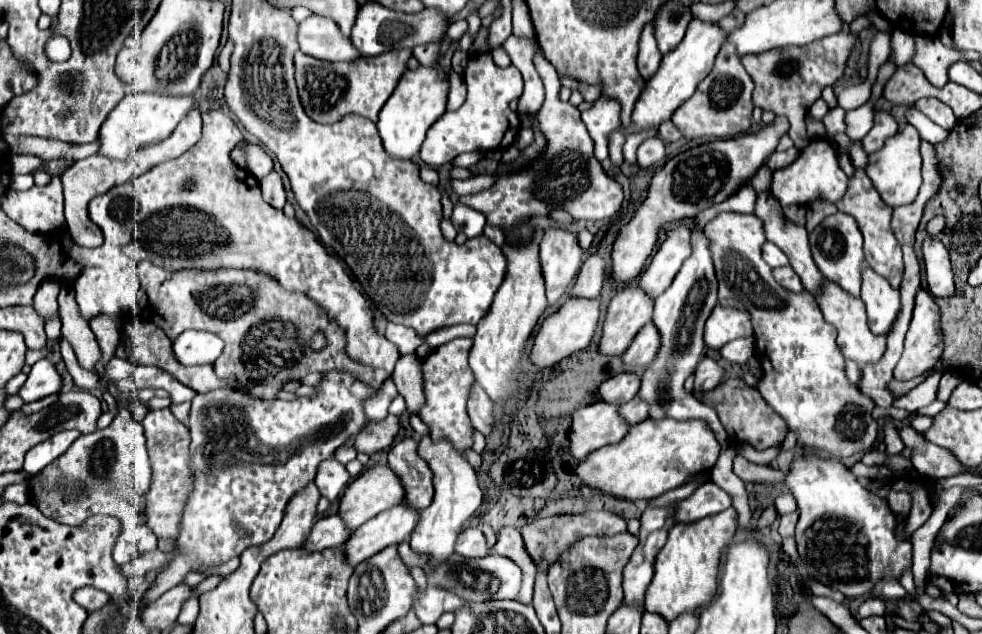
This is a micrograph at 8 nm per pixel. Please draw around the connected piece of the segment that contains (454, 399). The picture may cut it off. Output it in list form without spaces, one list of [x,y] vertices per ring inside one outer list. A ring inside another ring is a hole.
[[[454,339],[438,349],[434,349],[426,359],[422,359],[424,373],[424,393],[426,405],[420,409],[422,421],[430,427],[430,437],[436,441],[450,441],[452,447],[464,457],[464,451],[472,449],[474,427],[466,411],[466,403],[472,391],[474,375],[468,367],[468,353],[472,339]]]

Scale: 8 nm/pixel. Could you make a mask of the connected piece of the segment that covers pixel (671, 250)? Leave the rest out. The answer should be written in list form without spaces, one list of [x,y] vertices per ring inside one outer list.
[[[678,225],[672,229],[666,241],[660,245],[658,253],[652,257],[648,269],[640,275],[640,285],[654,297],[666,291],[670,281],[680,271],[682,263],[690,257],[690,235],[692,229],[688,225]]]

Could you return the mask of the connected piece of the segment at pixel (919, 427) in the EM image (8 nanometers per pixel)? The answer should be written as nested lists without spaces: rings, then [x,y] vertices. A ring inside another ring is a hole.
[[[915,415],[910,419],[910,426],[916,431],[924,432],[926,429],[930,429],[932,425],[934,425],[934,417],[928,417],[928,415]]]

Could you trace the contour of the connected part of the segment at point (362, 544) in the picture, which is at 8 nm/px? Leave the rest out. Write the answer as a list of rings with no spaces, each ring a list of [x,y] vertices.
[[[398,503],[392,509],[378,513],[372,521],[360,525],[352,533],[350,541],[346,541],[346,555],[350,557],[350,565],[356,567],[384,547],[408,541],[418,521],[420,511],[408,507],[408,503]]]

